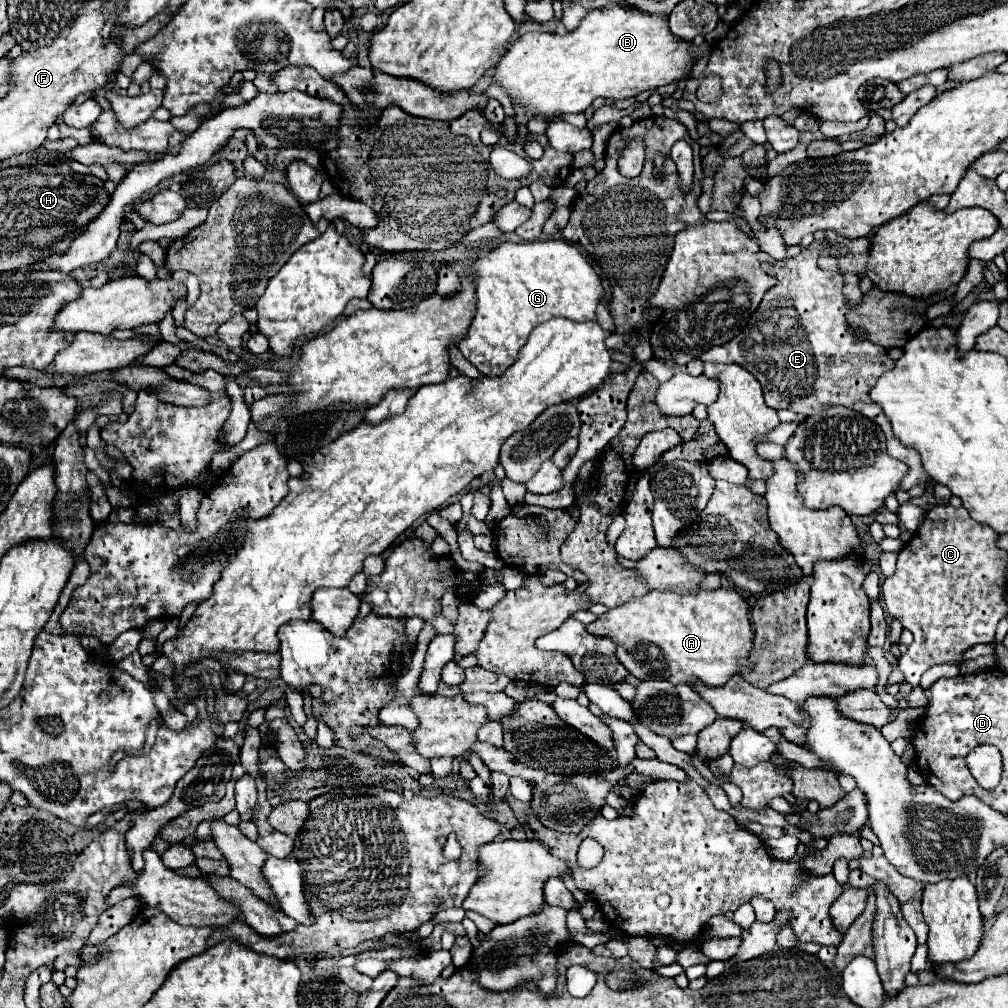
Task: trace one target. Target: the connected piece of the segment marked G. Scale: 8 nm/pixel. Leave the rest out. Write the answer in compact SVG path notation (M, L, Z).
M565 240L505 242L471 266L477 284L477 316L459 350L483 376L501 376L517 360L531 330L545 320L555 316L597 320L595 310L605 294L601 278L579 248Z

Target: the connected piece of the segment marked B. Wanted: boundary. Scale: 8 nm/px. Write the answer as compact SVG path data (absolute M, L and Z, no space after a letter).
M610 3L603 9L595 9L585 16L581 26L569 34L527 32L515 40L515 46L507 50L497 68L491 70L495 82L503 84L511 100L517 100L525 110L537 110L537 118L551 120L557 112L577 114L587 110L595 98L633 98L645 90L657 90L659 86L679 82L691 74L695 58L691 56L689 42L677 38L669 30L667 14L649 14L643 10L627 10L618 3Z

